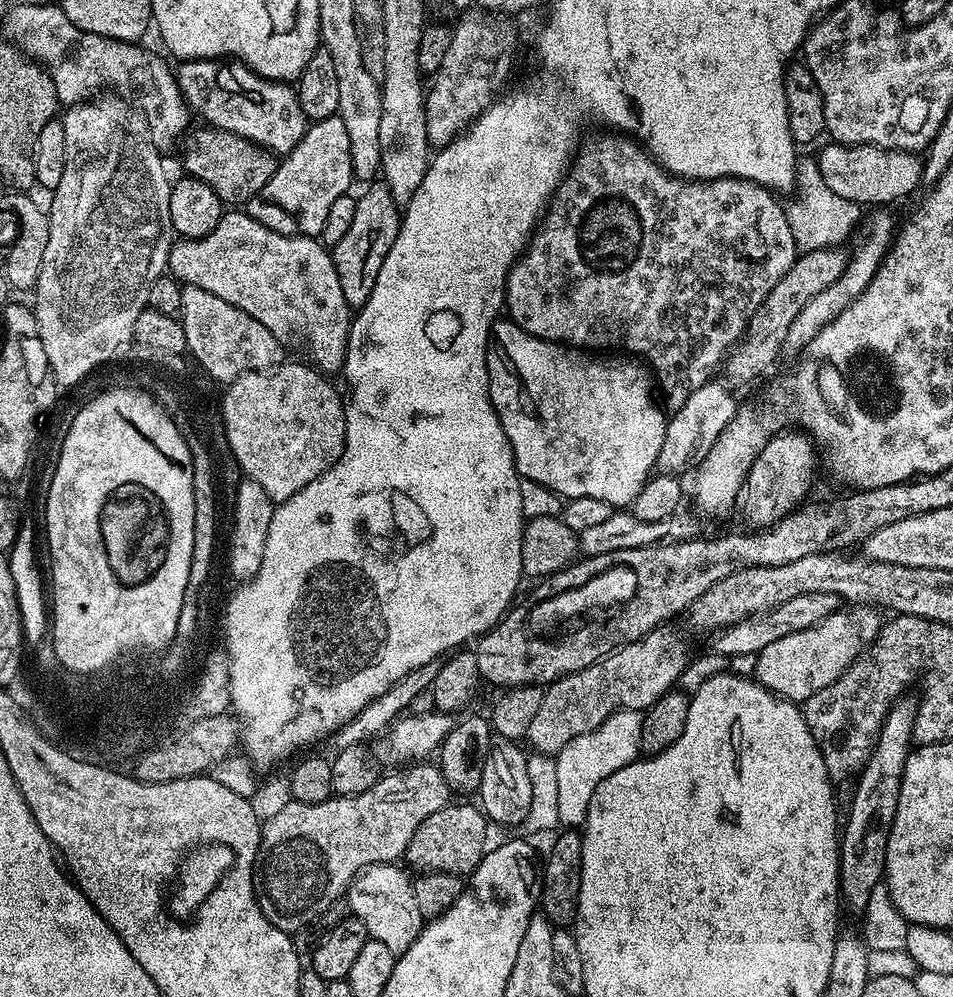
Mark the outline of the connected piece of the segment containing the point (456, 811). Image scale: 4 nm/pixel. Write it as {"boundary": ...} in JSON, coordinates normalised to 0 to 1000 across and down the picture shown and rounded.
{"boundary":[[[471,804],[464,812],[451,816],[451,820],[439,828],[434,841],[430,841],[426,863],[441,875],[494,877],[513,850],[512,830],[514,831],[512,819],[498,805],[495,806]]]}

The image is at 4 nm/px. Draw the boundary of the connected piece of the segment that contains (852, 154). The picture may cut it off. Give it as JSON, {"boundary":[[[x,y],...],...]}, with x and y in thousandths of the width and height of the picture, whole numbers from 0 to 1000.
{"boundary":[[[869,142],[861,150],[858,163],[867,187],[871,187],[875,195],[903,207],[932,207],[935,201],[955,196],[961,188],[966,188],[970,169],[969,159],[959,152],[938,152],[916,144],[876,142]]]}

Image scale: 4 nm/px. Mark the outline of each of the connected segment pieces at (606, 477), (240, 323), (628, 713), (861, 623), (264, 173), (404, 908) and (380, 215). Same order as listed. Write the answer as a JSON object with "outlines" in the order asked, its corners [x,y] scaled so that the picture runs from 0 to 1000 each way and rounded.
{"outlines":[[[[525,319],[516,326],[516,340],[512,347],[512,390],[514,391],[518,411],[527,423],[527,431],[531,431],[531,439],[537,448],[541,471],[549,480],[565,483],[569,487],[573,487],[576,493],[581,493],[589,499],[595,499],[596,502],[602,499],[632,499],[632,504],[641,506],[643,511],[655,512],[667,503],[669,495],[685,476],[690,451],[695,451],[695,443],[699,439],[701,421],[699,420],[698,410],[696,408],[693,410],[688,406],[689,394],[686,392],[685,374],[671,360],[642,355],[639,356],[642,358],[638,362],[634,362],[629,361],[625,357],[629,356],[617,351],[610,351],[594,345],[582,345],[580,341],[570,341],[563,337],[557,337],[555,333],[545,329],[536,319]]],[[[192,286],[187,320],[195,335],[196,352],[201,353],[203,359],[219,373],[224,382],[247,377],[256,369],[264,373],[279,373],[299,364],[299,346],[294,345],[292,339],[288,339],[288,335],[275,327],[275,323],[250,311],[250,307],[233,303],[233,299],[229,299],[229,295],[220,295],[220,291]]],[[[652,710],[650,714],[640,716],[640,720],[632,724],[632,728],[627,728],[619,736],[594,744],[594,748],[590,748],[590,752],[582,755],[586,778],[586,822],[589,827],[612,827],[623,792],[632,783],[640,780],[644,772],[653,772],[653,768],[667,763],[673,721],[671,713]]],[[[913,606],[882,608],[853,630],[837,632],[833,636],[825,636],[825,640],[816,640],[816,644],[808,644],[808,648],[791,659],[792,681],[801,690],[824,702],[849,702],[858,696],[858,692],[875,685],[902,659],[902,655],[919,643],[925,629],[923,614],[922,609]]],[[[221,126],[209,127],[203,127],[192,137],[192,172],[216,183],[216,187],[220,187],[220,191],[225,191],[227,198],[235,202],[236,206],[259,206],[260,201],[267,199],[267,195],[271,195],[279,183],[283,183],[292,163],[291,157],[244,132],[235,132]]],[[[416,865],[390,867],[370,881],[363,896],[368,918],[374,919],[380,929],[384,929],[387,940],[401,945],[410,955],[417,957],[430,953],[447,926],[447,921],[443,913],[439,913],[439,905],[434,901],[433,880],[427,879],[420,869]]],[[[395,183],[387,189],[390,190],[382,198],[379,196],[375,200],[367,231],[363,231],[356,243],[346,249],[348,262],[355,271],[355,283],[359,283],[359,295],[363,295],[365,308],[370,311],[377,311],[384,299],[388,299],[388,291],[392,291],[392,283],[397,283],[397,271],[401,271],[409,247],[413,247],[422,216],[421,206],[413,203],[406,185]]]]}

